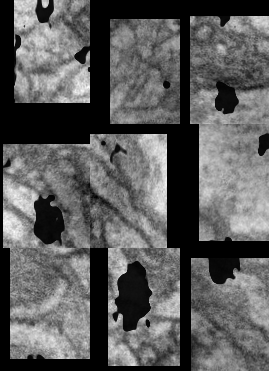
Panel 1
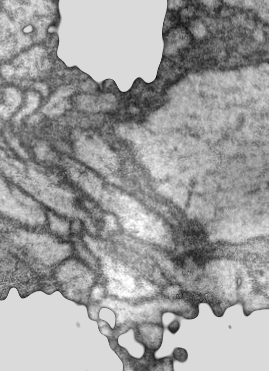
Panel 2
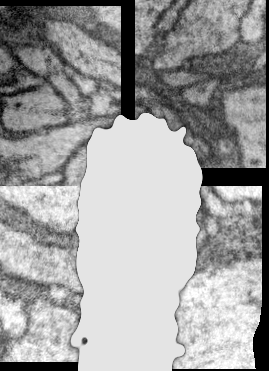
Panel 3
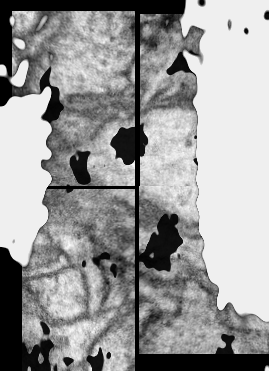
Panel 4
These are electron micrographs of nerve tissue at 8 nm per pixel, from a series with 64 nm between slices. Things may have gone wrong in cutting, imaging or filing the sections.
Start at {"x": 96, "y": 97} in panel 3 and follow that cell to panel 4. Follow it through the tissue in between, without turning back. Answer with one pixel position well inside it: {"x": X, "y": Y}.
{"x": 116, "y": 297}

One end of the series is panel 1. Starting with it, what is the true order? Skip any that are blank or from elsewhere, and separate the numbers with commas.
1, 2, 3, 4

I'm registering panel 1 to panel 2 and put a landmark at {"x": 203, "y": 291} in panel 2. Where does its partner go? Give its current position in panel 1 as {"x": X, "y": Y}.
{"x": 208, "y": 301}

